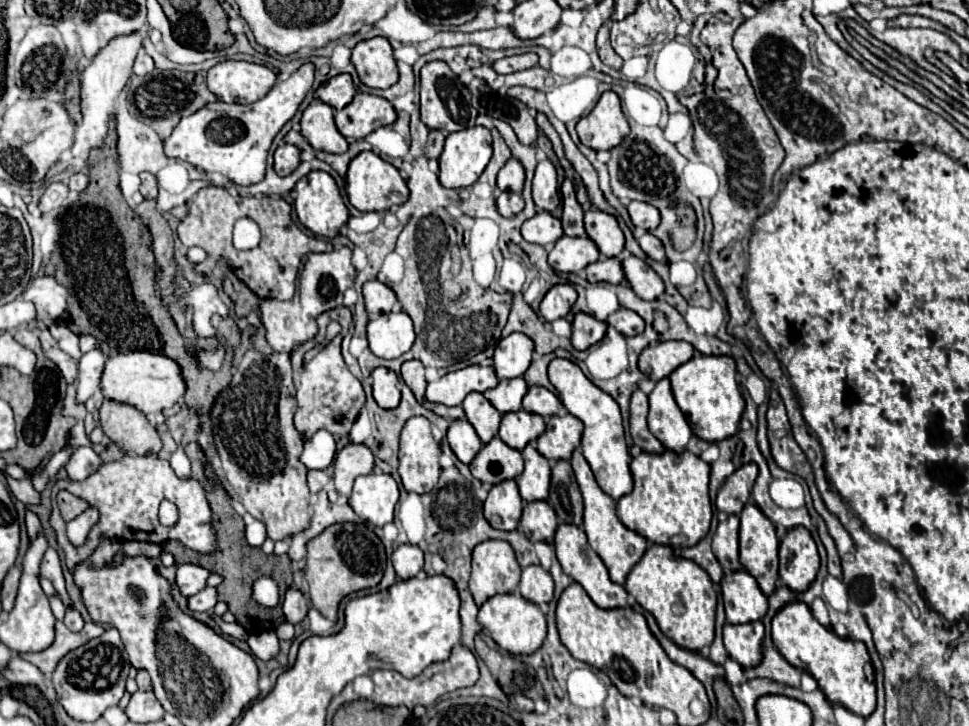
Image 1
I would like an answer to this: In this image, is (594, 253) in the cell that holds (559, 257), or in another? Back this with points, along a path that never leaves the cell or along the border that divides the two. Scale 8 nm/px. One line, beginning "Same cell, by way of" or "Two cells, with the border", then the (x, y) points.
Same cell, by way of (575, 248)

